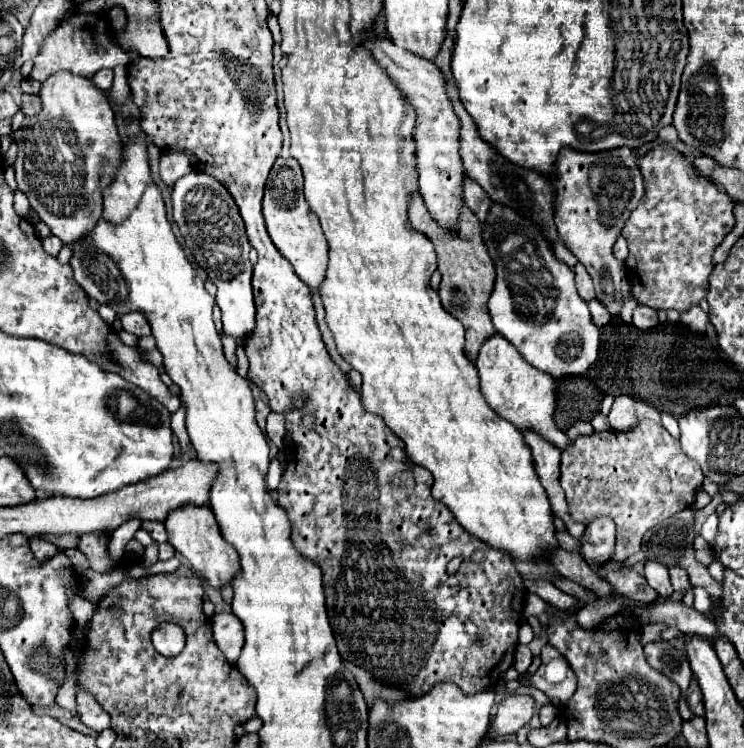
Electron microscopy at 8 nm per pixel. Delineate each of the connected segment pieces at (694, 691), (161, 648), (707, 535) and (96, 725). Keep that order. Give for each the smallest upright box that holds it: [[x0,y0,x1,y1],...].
[[687,678,703,716],[153,624,185,656],[701,514,717,546],[77,686,111,732]]

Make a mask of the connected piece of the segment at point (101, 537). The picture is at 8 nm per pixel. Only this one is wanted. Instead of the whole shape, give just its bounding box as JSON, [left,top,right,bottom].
[77,532,111,572]

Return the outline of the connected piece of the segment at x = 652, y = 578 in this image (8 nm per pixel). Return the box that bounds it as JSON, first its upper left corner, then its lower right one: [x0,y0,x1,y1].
[645,562,673,598]

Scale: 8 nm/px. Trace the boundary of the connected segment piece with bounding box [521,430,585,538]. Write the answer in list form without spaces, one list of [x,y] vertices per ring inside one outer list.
[[[521,430],[525,442],[529,444],[531,452],[533,452],[533,462],[535,462],[535,470],[537,476],[549,496],[551,502],[551,510],[555,512],[555,516],[565,520],[565,526],[569,530],[571,536],[581,538],[585,524],[573,522],[567,510],[567,502],[565,502],[565,494],[559,486],[559,460],[561,460],[561,450],[553,444],[549,444],[543,436],[537,436],[537,432],[533,430]]]

